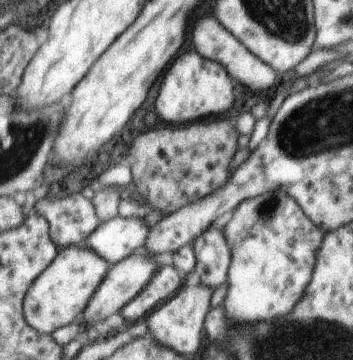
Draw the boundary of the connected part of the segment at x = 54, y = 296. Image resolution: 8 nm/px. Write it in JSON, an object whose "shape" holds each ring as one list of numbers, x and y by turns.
{"shape":[[86,245,61,248,56,261,40,275,26,297,25,311,30,325,44,334,53,334,84,317,92,299,111,271,110,261]]}

